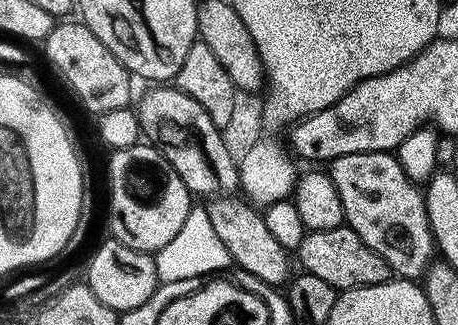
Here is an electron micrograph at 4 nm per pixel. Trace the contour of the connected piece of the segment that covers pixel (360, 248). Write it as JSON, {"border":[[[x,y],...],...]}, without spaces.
{"border":[[[346,225],[328,228],[326,231],[308,231],[295,252],[295,258],[296,261],[297,258],[301,261],[300,269],[304,273],[319,276],[319,280],[331,284],[339,292],[360,286],[383,284],[391,278],[387,260],[383,260],[379,252],[367,248],[367,244],[359,240],[359,232]]]}

